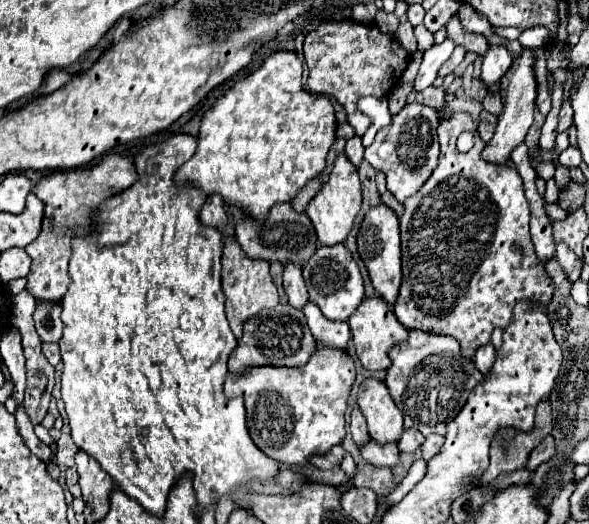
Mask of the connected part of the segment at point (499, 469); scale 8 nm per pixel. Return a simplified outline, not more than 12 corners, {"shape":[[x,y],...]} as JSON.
{"shape":[[541,402],[529,432],[503,428],[491,442],[489,486],[525,468],[531,450],[551,434],[551,406]]}

